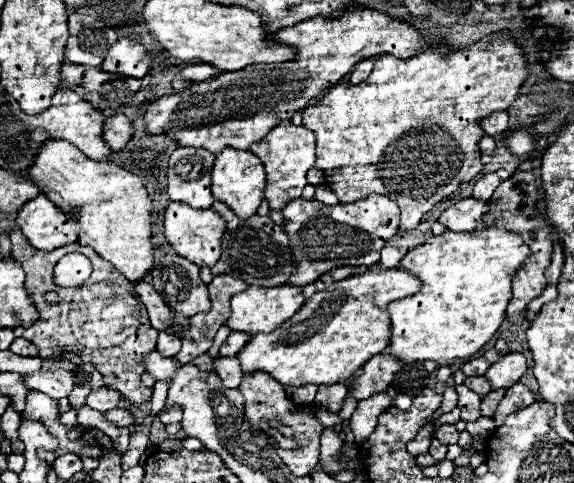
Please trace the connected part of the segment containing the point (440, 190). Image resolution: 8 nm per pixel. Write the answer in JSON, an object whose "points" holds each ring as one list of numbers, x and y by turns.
{"points":[[507,32,487,34,481,40,477,40,475,44,469,44,469,46,465,46,461,50,455,50,455,52,449,52,449,54,437,54,435,50,425,50,425,52,419,52,417,56,413,56,409,60,401,60,397,56,383,54,383,56,379,56,375,60,375,68,369,74,367,82,361,82,357,86,353,86,353,84,335,84,321,98,321,102,317,106,309,106,309,108,303,110,303,126,313,130,315,136,317,136,317,162,315,162,315,166,325,172,325,182,335,190,339,202,357,202,357,200,363,200,369,194,383,194,389,200,397,202,397,206,401,208,401,226,399,228,401,230,413,230,423,220,423,216,429,210,433,210,435,204,439,204,441,200,451,196,461,182,473,180,483,170,479,140,485,136,485,132,481,128,481,120,487,118,491,112,507,110,513,104,513,100,517,98,519,88,525,82,527,74,529,74,527,56,525,56,523,48,517,44,517,40,511,38]]}

